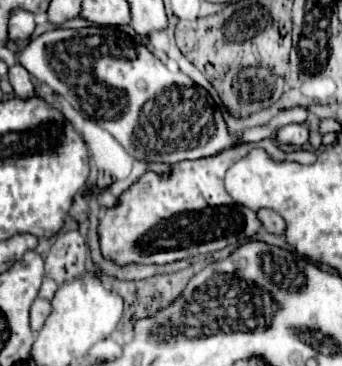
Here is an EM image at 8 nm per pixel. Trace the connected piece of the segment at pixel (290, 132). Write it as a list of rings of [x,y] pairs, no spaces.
[[[288,124],[278,130],[278,142],[292,144],[292,146],[302,146],[310,138],[310,128],[306,124]]]

